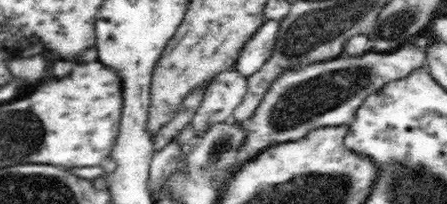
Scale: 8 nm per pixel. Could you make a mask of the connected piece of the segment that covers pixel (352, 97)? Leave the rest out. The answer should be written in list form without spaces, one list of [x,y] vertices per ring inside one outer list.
[[[403,44],[393,52],[372,50],[359,57],[333,58],[317,61],[301,68],[285,68],[270,83],[263,99],[254,111],[253,123],[247,127],[245,154],[251,159],[269,146],[303,139],[311,129],[337,127],[351,123],[356,109],[366,97],[383,84],[403,78],[417,68],[427,69],[426,52]]]

